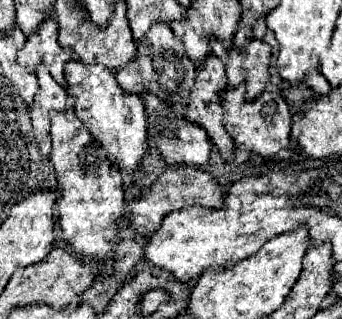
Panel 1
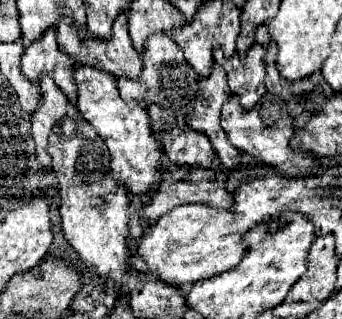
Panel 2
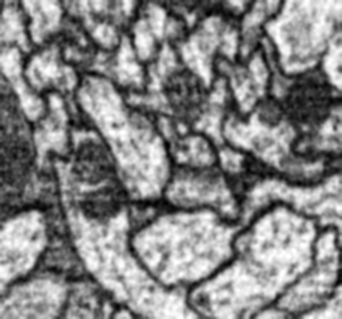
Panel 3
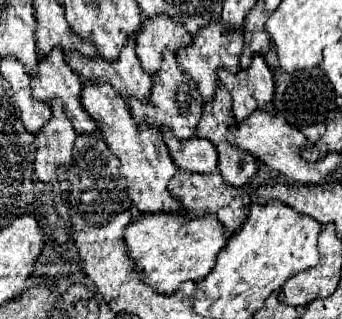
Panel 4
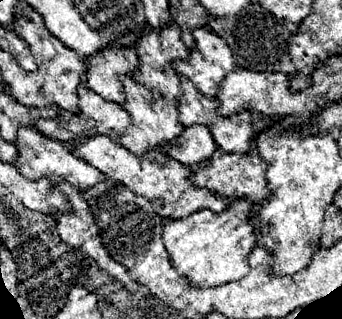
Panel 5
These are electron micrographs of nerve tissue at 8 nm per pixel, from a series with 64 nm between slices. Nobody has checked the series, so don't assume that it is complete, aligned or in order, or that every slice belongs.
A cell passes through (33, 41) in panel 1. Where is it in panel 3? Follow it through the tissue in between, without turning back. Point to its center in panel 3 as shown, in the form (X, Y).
(46, 70)

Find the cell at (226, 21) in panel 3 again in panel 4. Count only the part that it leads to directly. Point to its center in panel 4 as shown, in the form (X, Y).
(215, 47)

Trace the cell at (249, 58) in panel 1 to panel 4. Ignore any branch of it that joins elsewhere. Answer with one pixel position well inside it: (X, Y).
(253, 89)

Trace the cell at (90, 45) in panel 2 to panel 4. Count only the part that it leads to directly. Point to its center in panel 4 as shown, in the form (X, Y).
(128, 76)

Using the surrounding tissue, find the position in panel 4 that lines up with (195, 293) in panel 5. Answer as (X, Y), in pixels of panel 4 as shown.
(124, 287)

